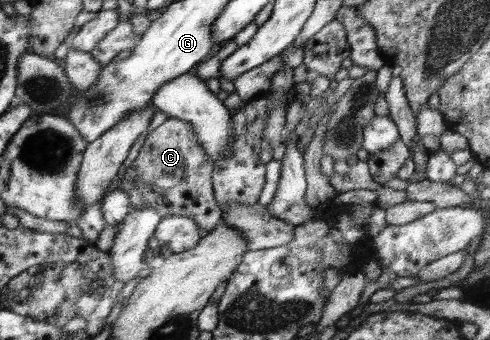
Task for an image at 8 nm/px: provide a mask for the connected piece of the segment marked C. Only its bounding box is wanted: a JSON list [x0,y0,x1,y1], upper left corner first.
[116,117,224,231]

